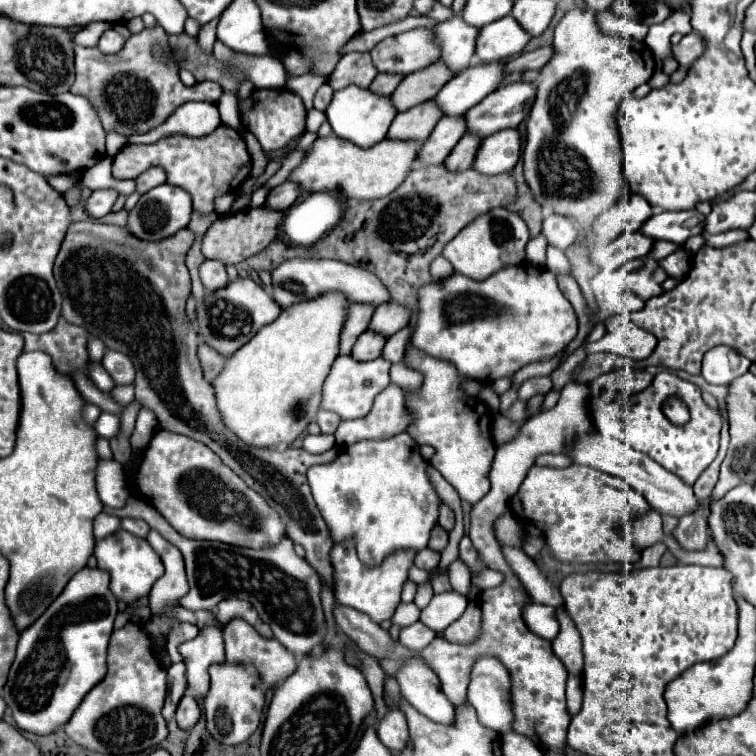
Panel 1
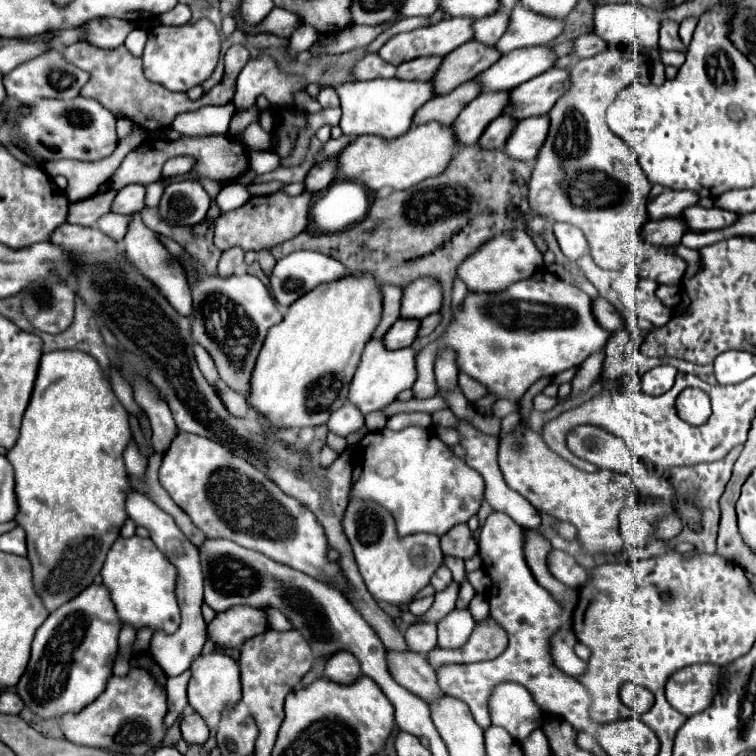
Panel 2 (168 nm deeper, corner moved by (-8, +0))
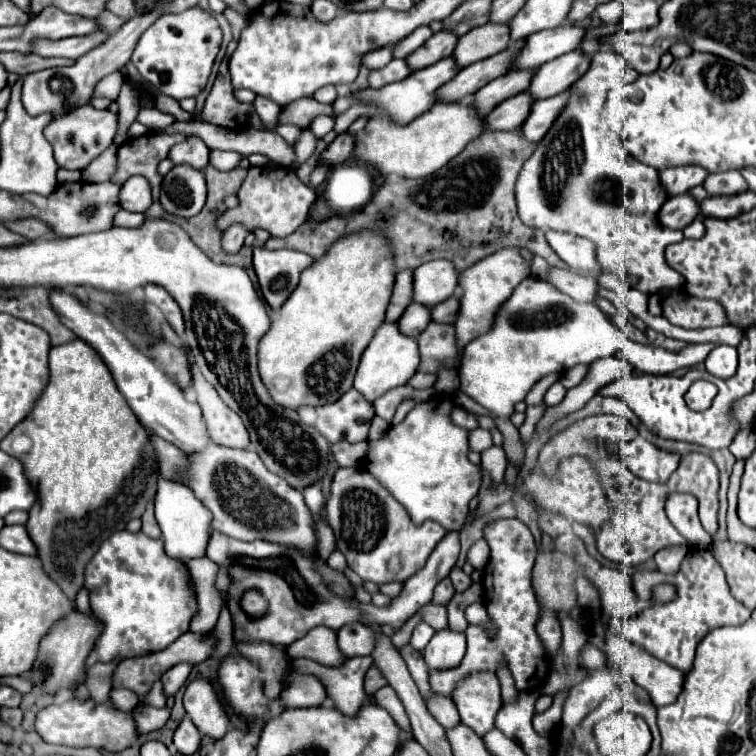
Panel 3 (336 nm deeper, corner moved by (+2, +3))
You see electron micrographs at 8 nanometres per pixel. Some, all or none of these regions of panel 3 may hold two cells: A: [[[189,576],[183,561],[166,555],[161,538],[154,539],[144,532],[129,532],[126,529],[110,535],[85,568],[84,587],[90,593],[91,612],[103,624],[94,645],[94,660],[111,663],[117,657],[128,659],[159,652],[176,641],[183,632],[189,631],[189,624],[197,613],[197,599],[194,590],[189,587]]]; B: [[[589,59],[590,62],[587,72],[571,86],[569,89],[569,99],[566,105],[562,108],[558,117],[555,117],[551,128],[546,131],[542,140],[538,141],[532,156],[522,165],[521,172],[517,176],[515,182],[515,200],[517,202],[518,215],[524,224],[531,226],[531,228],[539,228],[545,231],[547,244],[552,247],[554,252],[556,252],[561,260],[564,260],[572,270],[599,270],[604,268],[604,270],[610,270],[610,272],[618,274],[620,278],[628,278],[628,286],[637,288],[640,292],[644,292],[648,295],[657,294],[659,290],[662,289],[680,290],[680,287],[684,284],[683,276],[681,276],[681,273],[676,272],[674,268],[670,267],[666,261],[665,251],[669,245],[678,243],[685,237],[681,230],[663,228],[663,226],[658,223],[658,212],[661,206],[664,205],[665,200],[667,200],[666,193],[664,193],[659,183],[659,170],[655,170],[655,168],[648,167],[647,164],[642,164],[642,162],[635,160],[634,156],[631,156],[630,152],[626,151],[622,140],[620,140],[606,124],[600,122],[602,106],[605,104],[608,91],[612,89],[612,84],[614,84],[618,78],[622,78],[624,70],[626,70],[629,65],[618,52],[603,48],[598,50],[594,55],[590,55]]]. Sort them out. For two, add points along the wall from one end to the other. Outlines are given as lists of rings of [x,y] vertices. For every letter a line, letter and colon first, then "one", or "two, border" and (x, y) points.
A: one
B: two, border (545, 231), (548, 228), (556, 229), (586, 237), (593, 244), (594, 258), (601, 267)

